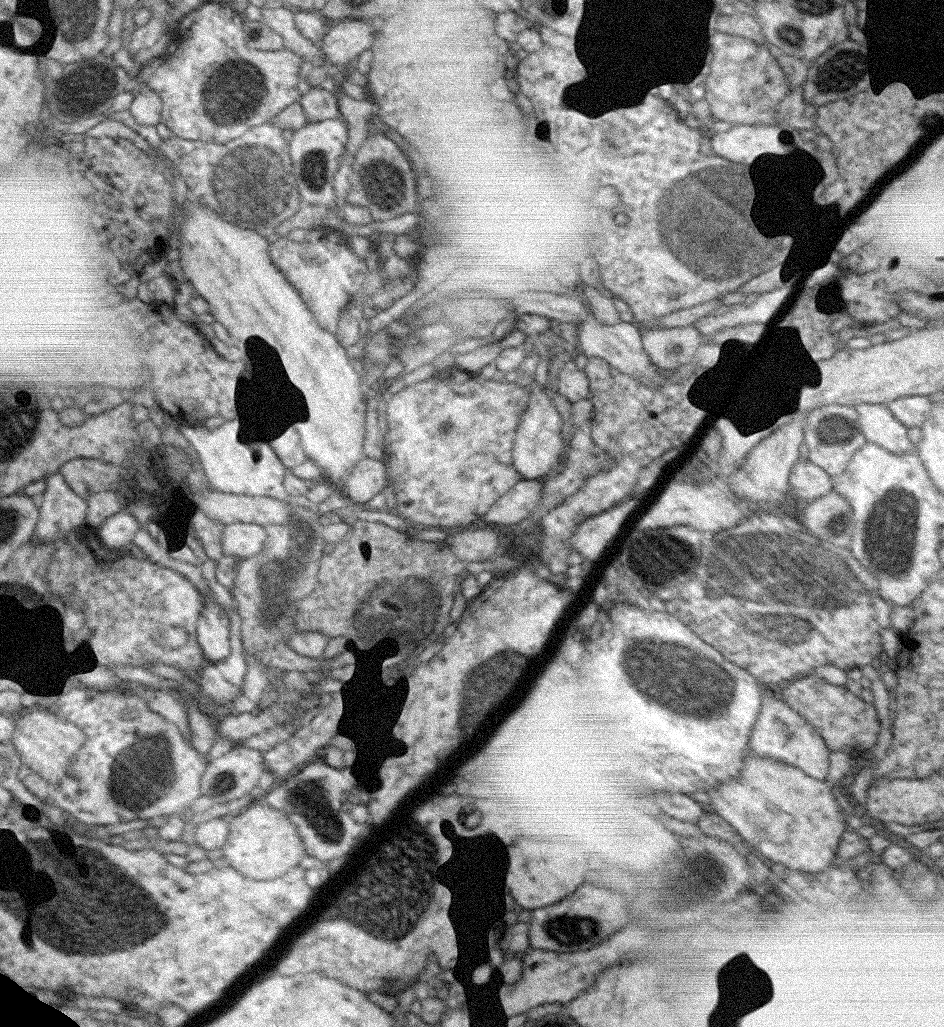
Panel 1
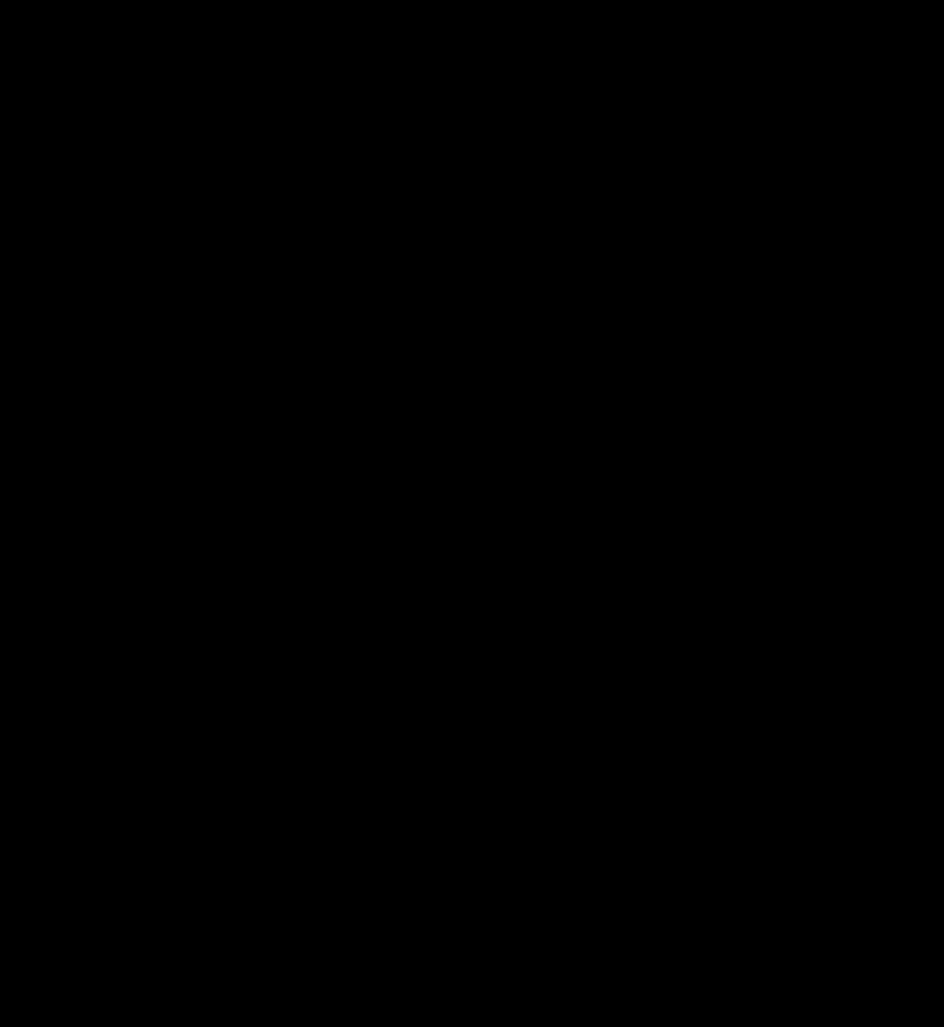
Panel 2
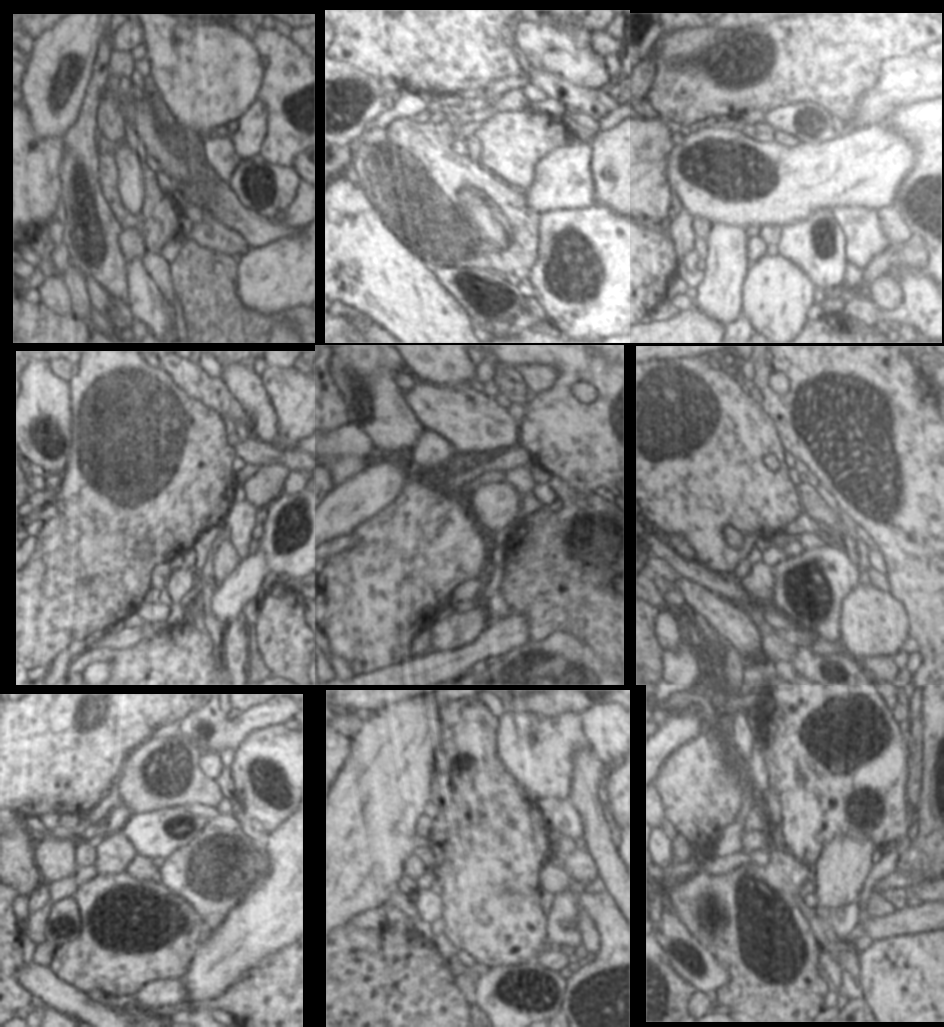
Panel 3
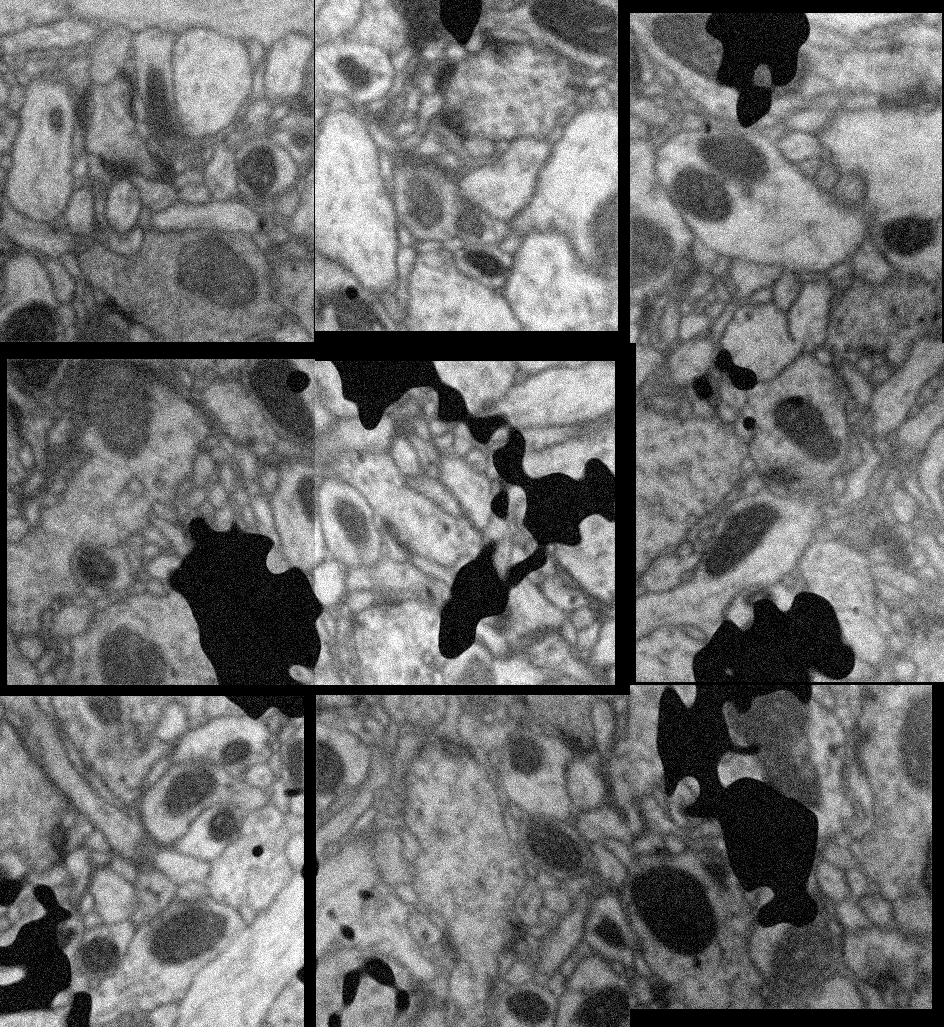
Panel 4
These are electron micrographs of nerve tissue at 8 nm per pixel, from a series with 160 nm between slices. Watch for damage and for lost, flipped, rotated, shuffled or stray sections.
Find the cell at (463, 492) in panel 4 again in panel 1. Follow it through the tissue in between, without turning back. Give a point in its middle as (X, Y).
(631, 421)

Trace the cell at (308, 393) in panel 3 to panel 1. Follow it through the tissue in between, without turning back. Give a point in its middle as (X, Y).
(620, 346)

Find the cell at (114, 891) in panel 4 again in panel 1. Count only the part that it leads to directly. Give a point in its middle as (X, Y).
(342, 42)

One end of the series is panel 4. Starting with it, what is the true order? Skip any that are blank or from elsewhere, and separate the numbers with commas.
4, 3, 1

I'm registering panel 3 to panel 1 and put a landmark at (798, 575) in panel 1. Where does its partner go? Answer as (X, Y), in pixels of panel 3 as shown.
(402, 182)

